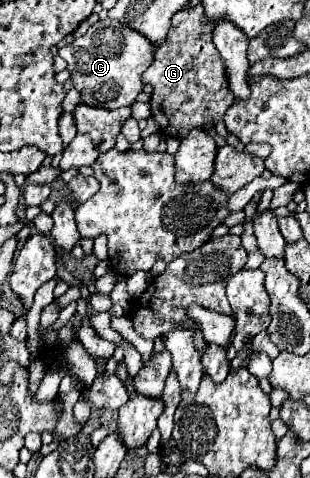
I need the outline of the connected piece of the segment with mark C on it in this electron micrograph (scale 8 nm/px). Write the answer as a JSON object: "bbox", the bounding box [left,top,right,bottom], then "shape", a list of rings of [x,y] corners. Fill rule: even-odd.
{"bbox":[59,18,153,110],"shape":[[[107,18],[93,24],[85,36],[75,38],[71,44],[61,48],[59,56],[67,60],[67,70],[71,72],[69,80],[81,94],[83,104],[115,110],[131,106],[141,92],[141,74],[153,62],[153,46],[145,36],[137,34],[129,26],[119,26],[119,22]]]}

